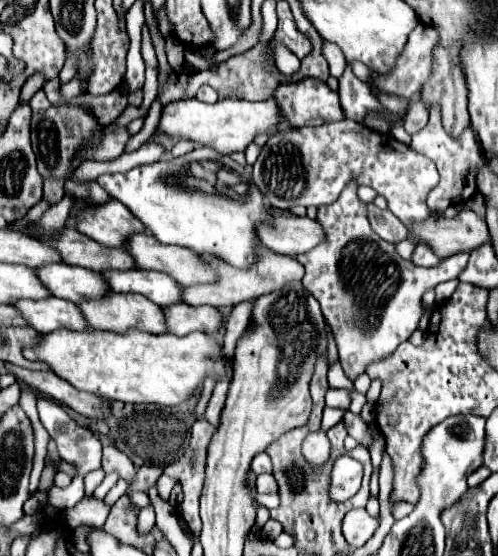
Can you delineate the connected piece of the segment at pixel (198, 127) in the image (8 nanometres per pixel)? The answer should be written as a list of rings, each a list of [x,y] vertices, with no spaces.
[[[197,99],[173,101],[163,107],[159,121],[159,131],[165,131],[171,137],[191,139],[197,147],[211,147],[221,155],[231,155],[233,151],[245,151],[257,135],[277,135],[281,131],[293,129],[279,113],[277,101],[267,99],[261,103],[249,103],[241,99],[221,99],[219,103],[207,105]]]

